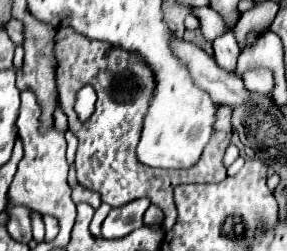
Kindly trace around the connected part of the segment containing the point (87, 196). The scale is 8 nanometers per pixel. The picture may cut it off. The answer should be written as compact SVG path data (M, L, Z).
M77 185L73 189L73 201L75 203L89 203L93 209L97 209L101 205L101 195L97 195L95 191L89 191L89 189Z

